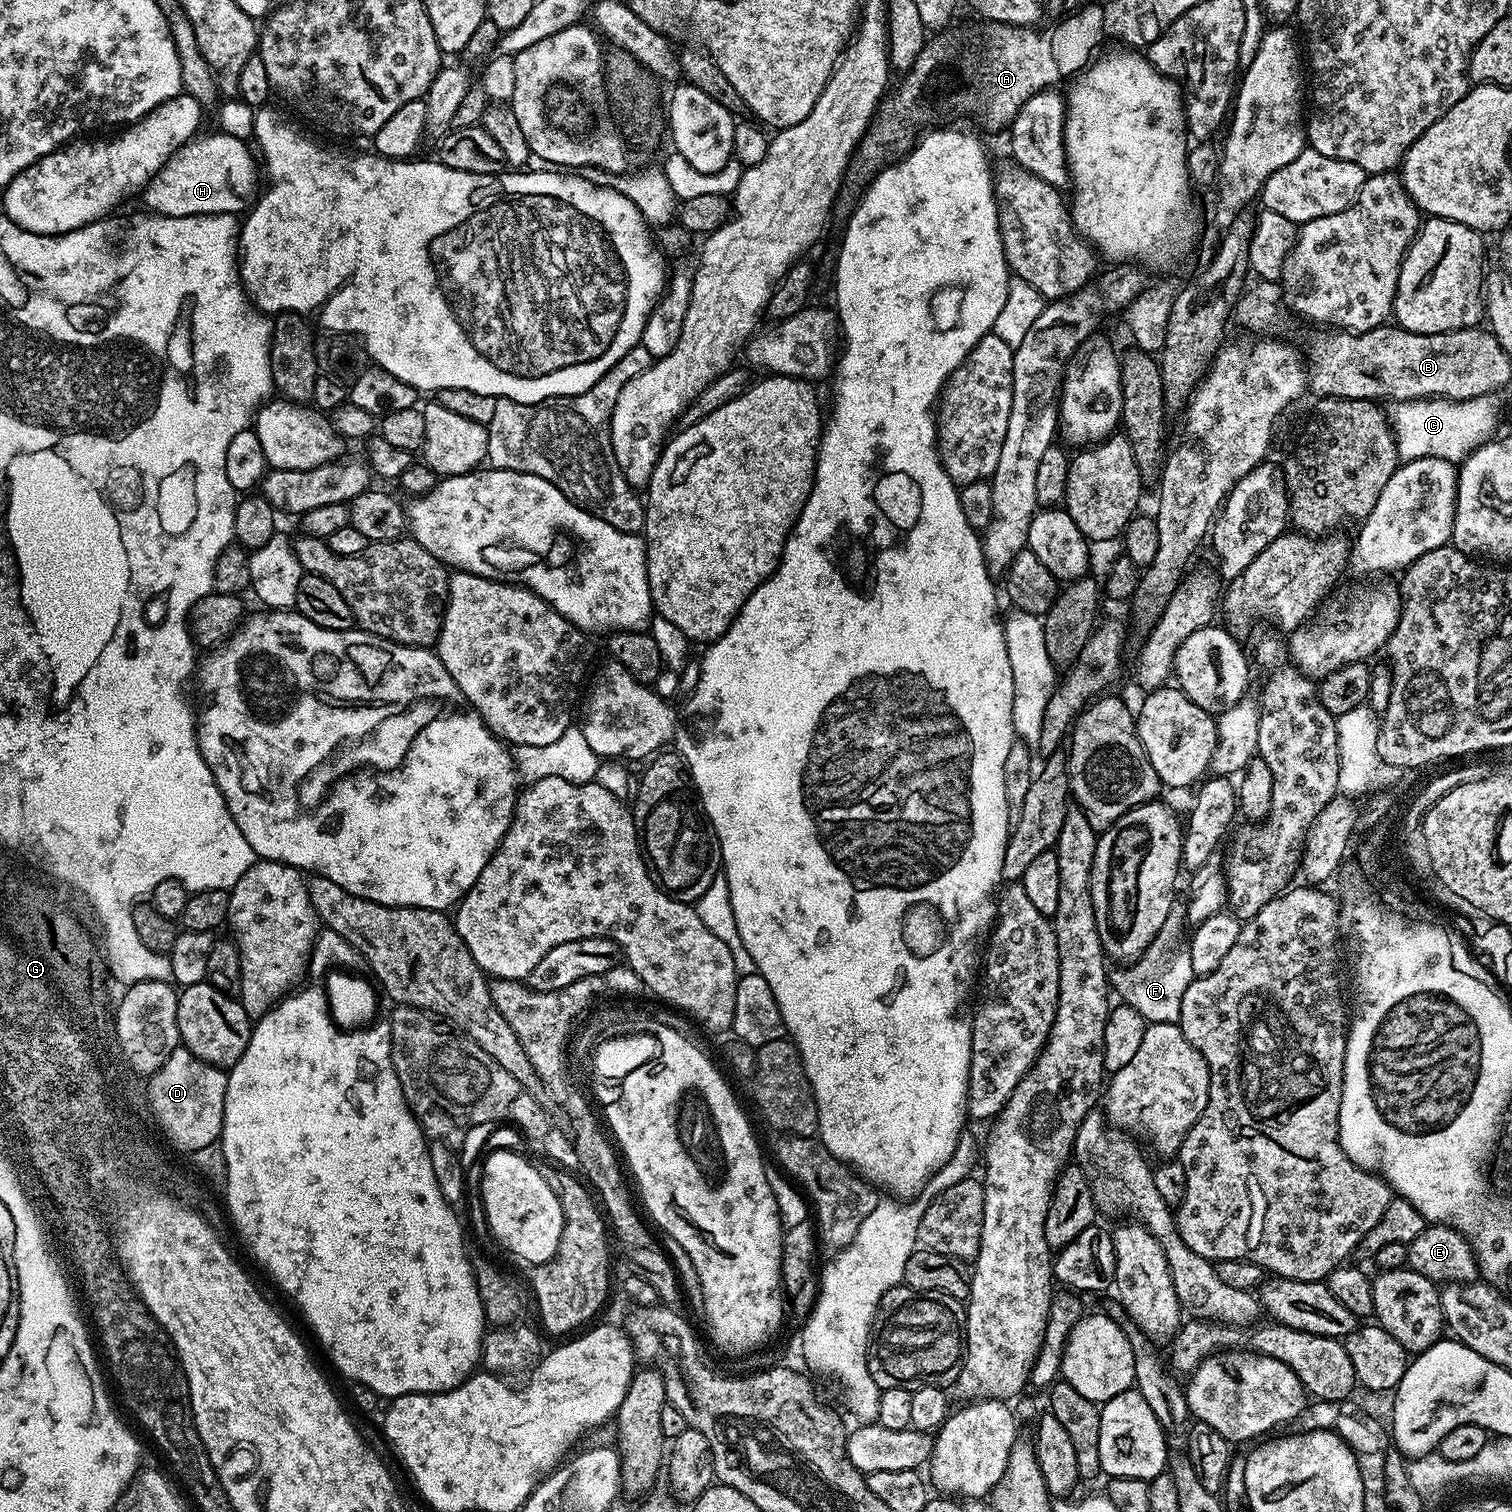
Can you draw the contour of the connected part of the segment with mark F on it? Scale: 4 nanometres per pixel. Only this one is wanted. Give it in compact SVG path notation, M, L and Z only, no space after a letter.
M1177 893L1161 930L1151 940L1142 956L1124 967L1118 966L1116 970L1114 968L1109 973L1109 985L1113 993L1117 993L1123 1003L1138 1010L1145 1023L1177 1024L1181 1018L1183 995L1195 979L1193 963L1190 961L1190 900L1191 897L1187 893Z

